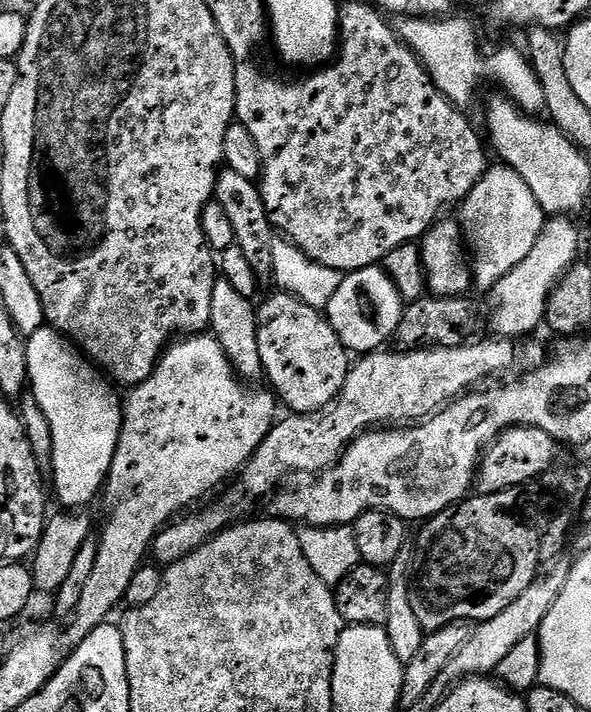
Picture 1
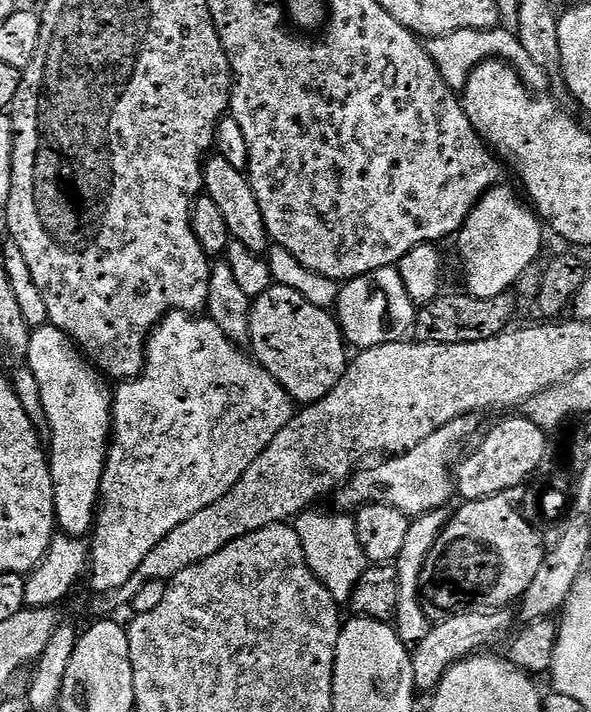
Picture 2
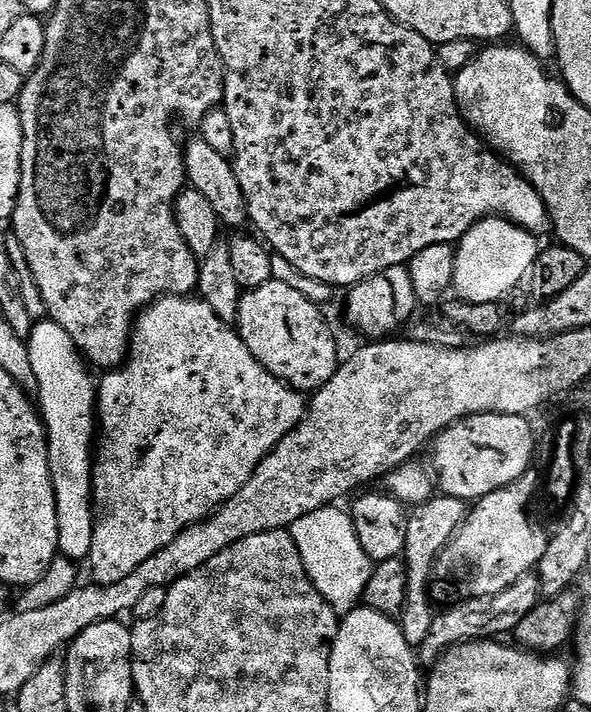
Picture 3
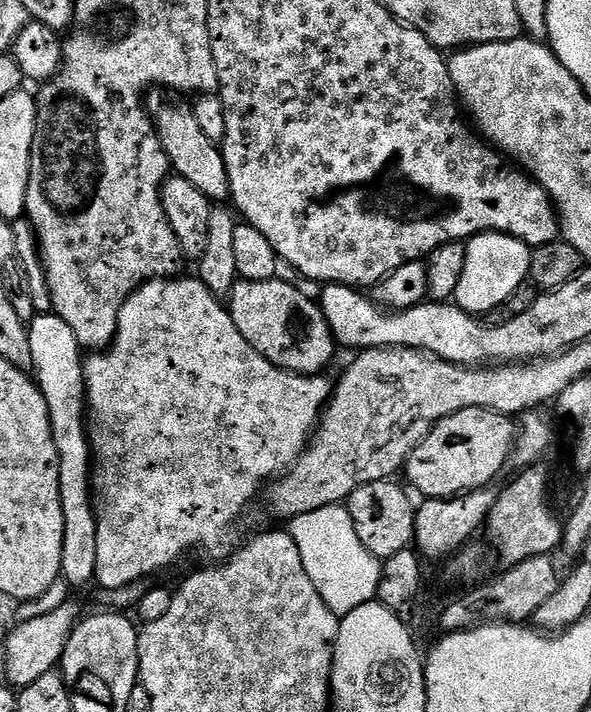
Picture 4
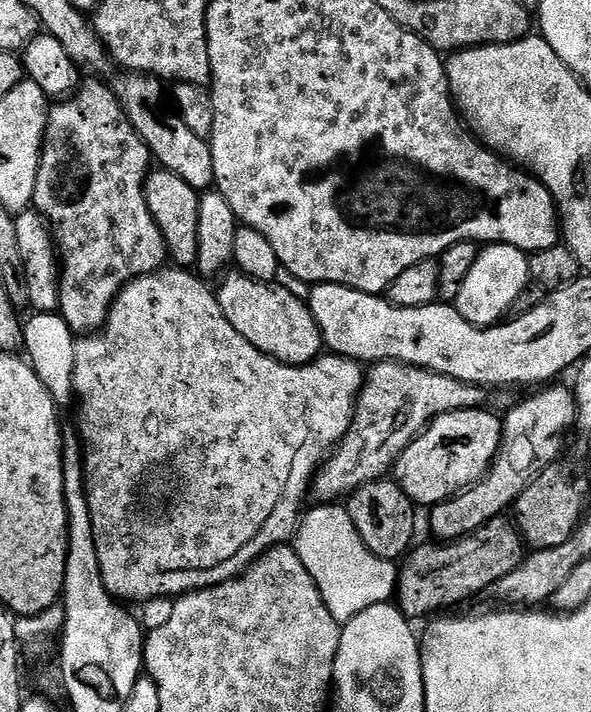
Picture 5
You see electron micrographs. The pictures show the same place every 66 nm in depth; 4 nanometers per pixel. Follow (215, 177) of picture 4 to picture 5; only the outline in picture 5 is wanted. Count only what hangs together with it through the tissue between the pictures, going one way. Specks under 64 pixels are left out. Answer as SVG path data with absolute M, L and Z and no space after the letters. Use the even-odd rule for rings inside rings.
M128 72L124 77L116 76L110 80L110 87L123 106L124 113L128 115L128 121L134 126L142 142L146 142L146 146L151 150L153 161L163 171L178 174L182 182L190 182L190 186L197 190L213 187L215 176L211 143L205 137L194 134L194 130L186 126L179 114L167 116L162 109L156 108L164 96L165 88L157 77L143 72Z

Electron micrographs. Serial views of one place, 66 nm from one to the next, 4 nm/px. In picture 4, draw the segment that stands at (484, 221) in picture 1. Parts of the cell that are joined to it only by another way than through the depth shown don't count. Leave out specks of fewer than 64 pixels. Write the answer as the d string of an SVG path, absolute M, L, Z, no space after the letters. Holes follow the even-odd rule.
M481 232L465 245L465 267L453 296L453 303L475 316L483 316L511 299L529 277L532 251L528 244L502 232Z

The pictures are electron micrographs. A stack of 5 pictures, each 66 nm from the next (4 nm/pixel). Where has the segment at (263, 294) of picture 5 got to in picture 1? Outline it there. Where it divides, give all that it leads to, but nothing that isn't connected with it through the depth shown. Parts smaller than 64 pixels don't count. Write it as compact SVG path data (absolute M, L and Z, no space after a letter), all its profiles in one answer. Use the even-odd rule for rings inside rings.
M273 291L273 296L258 308L260 325L258 326L258 350L262 353L262 366L271 391L278 397L279 403L288 407L292 414L311 414L321 412L328 404L338 398L342 386L348 377L350 353L342 346L334 326L330 326L327 315L314 306L306 306L298 297L289 292Z

